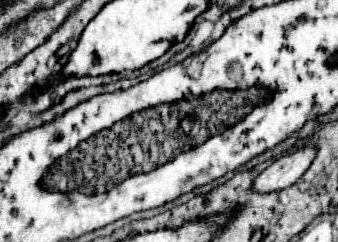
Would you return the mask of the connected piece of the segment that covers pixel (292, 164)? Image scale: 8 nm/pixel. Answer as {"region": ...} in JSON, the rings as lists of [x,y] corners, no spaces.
{"region":[[[301,148],[295,154],[277,158],[269,168],[265,168],[251,184],[251,190],[257,194],[269,194],[285,190],[295,184],[301,174],[309,168],[309,162],[315,158],[315,148]]]}

